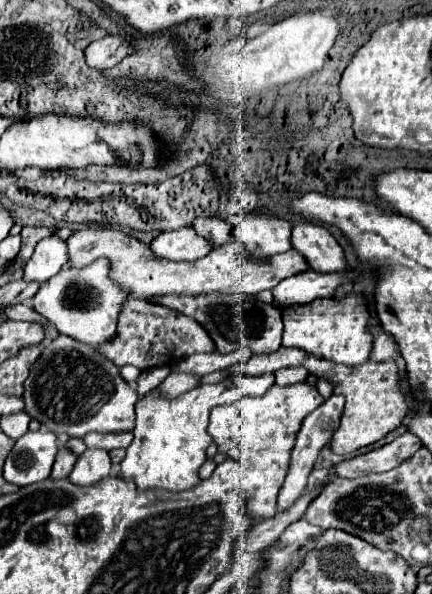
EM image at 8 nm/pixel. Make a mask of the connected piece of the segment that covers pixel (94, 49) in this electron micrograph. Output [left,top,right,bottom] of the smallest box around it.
[83,35,131,71]

